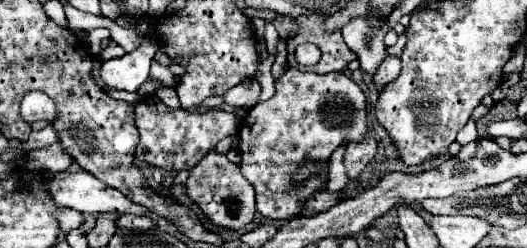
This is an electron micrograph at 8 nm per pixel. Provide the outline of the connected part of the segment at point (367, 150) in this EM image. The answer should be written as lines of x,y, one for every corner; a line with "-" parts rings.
367,132
361,142
351,142
347,146
345,168
347,168
347,174
349,174
351,180
359,178
359,174
363,172
363,168
373,160
375,152
377,152
377,142
375,142
375,138
373,138
371,132

